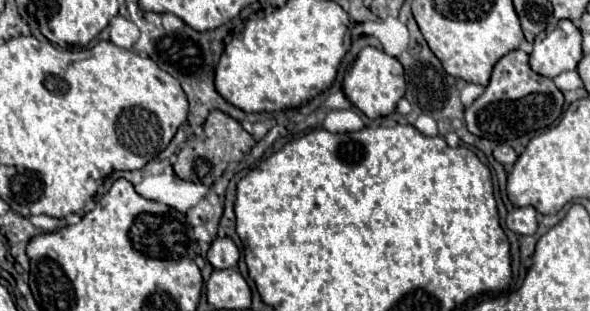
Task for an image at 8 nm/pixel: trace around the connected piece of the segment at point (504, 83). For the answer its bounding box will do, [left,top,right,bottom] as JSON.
[466,50,564,142]

